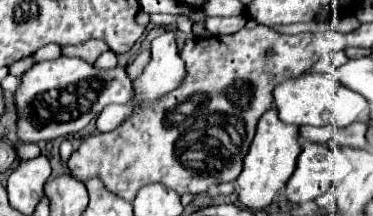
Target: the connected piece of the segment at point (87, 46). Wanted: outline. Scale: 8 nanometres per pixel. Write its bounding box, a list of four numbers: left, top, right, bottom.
[61,39,109,63]

